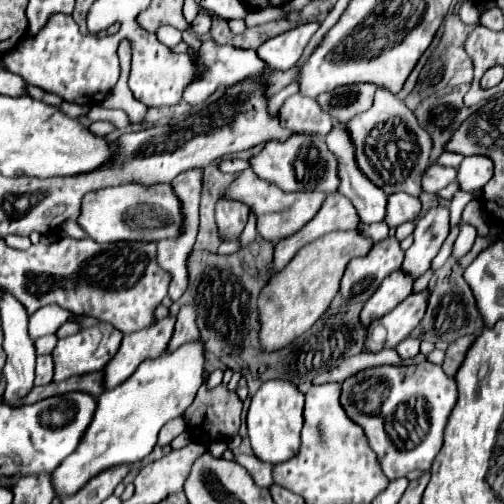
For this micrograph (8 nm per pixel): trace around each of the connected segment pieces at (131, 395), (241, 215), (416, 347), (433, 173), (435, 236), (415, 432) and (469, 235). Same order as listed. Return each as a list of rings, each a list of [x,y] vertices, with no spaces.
[[[204,340],[182,344],[174,352],[164,352],[158,358],[144,360],[138,370],[124,380],[120,386],[106,390],[98,398],[98,412],[94,424],[86,430],[82,444],[68,456],[50,476],[56,494],[70,496],[76,494],[90,478],[94,478],[104,468],[116,464],[134,464],[146,458],[156,446],[160,428],[186,412],[192,404],[198,388],[204,384]]]
[[[224,194],[216,202],[216,224],[222,238],[236,240],[248,220],[248,206],[238,200],[226,200]]]
[[[406,338],[406,340],[402,340],[398,346],[396,346],[396,352],[398,352],[398,356],[400,358],[414,358],[414,356],[418,356],[418,352],[420,352],[420,340],[416,340],[416,338]]]
[[[430,164],[422,176],[422,190],[424,192],[438,192],[450,182],[456,180],[456,170],[454,168],[444,168],[438,164]]]
[[[438,204],[438,206],[430,208],[416,224],[414,244],[406,250],[402,270],[408,272],[414,278],[422,276],[430,268],[430,264],[432,264],[434,256],[438,254],[440,246],[444,244],[444,240],[448,236],[448,230],[450,230],[450,210],[448,210],[448,206]]]
[[[420,362],[406,370],[408,374],[402,374],[402,368],[398,366],[366,368],[346,378],[340,394],[346,416],[362,426],[388,480],[402,478],[412,470],[430,470],[432,460],[440,452],[446,420],[458,398],[454,378],[448,378],[440,366]]]
[[[462,224],[462,226],[460,226],[460,234],[458,234],[456,242],[454,242],[452,256],[454,256],[454,258],[462,258],[462,256],[472,248],[474,240],[476,240],[476,230],[474,230],[474,226]]]

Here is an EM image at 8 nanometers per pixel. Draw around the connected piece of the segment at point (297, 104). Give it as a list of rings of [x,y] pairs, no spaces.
[[[294,94],[284,102],[280,108],[280,124],[296,132],[310,132],[320,136],[326,136],[334,128],[334,120],[326,116],[326,112],[322,112],[322,108],[318,108],[312,98],[302,94]]]

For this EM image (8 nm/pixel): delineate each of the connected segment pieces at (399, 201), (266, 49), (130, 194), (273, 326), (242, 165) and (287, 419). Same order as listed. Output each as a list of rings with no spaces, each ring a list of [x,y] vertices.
[[[396,192],[388,196],[386,224],[390,228],[398,228],[404,222],[412,222],[420,214],[420,200],[416,196],[406,196],[404,192]]]
[[[318,22],[296,26],[294,30],[288,30],[276,38],[270,38],[268,42],[264,42],[256,50],[256,54],[260,56],[260,60],[264,60],[264,64],[270,70],[290,70],[302,56],[302,50],[306,48],[308,40],[318,30],[318,26],[320,26]]]
[[[124,184],[114,188],[100,188],[88,192],[82,198],[78,226],[88,238],[100,244],[122,242],[122,240],[164,240],[178,236],[182,228],[180,202],[172,192],[170,184]]]
[[[336,230],[310,244],[306,244],[290,260],[290,264],[278,272],[270,284],[260,292],[260,344],[262,350],[278,350],[306,332],[330,306],[334,296],[340,290],[340,278],[346,270],[346,264],[356,256],[366,256],[372,248],[372,240],[362,234],[362,230]]]
[[[238,158],[222,160],[222,162],[220,162],[220,170],[222,170],[222,172],[230,172],[230,174],[240,174],[240,172],[244,172],[246,168],[250,168],[250,164],[248,164],[246,160],[238,160]]]
[[[268,380],[260,386],[260,390],[252,398],[246,418],[250,446],[258,460],[276,466],[298,454],[300,430],[302,430],[302,406],[304,406],[304,394],[300,394],[298,388],[292,386],[288,380],[280,382]]]

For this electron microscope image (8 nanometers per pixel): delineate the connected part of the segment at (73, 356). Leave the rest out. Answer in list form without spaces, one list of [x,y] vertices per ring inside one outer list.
[[[100,322],[92,328],[80,330],[74,336],[66,336],[66,338],[58,340],[58,346],[52,352],[52,356],[54,356],[54,382],[62,382],[62,380],[76,376],[76,374],[88,374],[88,372],[102,370],[118,352],[122,336],[124,334],[114,330],[110,324]]]

